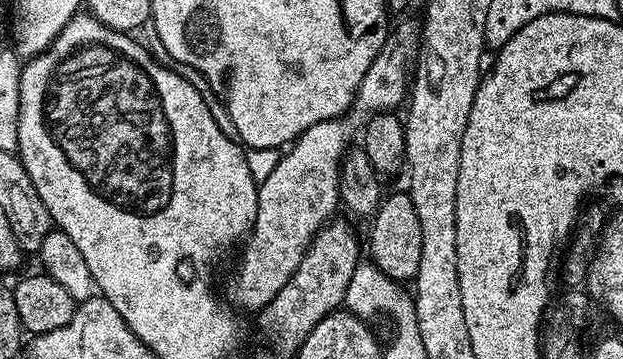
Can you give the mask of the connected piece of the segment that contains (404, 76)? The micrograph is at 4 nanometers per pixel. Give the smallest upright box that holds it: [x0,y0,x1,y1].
[236,20,422,311]

